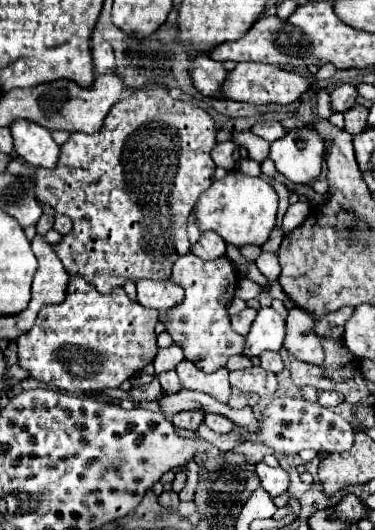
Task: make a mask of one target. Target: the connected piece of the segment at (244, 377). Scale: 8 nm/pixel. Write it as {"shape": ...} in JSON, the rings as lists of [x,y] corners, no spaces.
{"shape":[[[253,366],[247,370],[231,372],[231,386],[241,392],[255,392],[259,396],[271,396],[277,388],[277,376],[273,372],[263,370],[261,366]]]}

